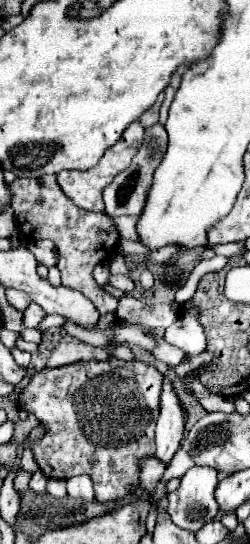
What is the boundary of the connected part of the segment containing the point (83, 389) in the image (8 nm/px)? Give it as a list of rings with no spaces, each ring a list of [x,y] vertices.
[[[108,358],[104,362],[76,362],[60,368],[44,368],[32,374],[30,382],[16,398],[16,406],[34,414],[38,422],[46,428],[44,436],[36,442],[26,442],[34,452],[34,458],[48,478],[68,480],[72,476],[88,474],[94,482],[94,492],[98,502],[118,500],[130,494],[130,486],[138,484],[140,460],[144,456],[154,456],[154,426],[160,412],[164,374],[154,366],[140,360],[118,360]]]

